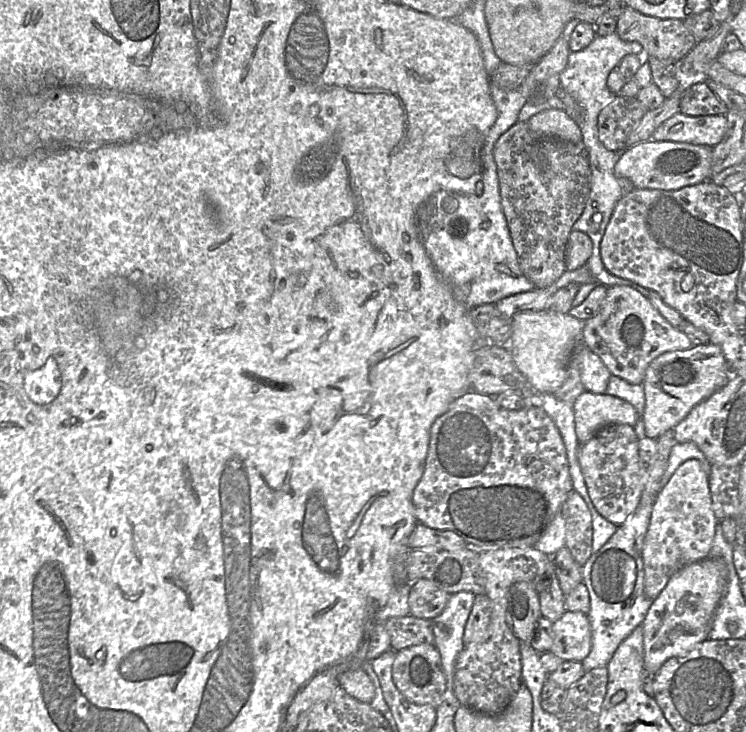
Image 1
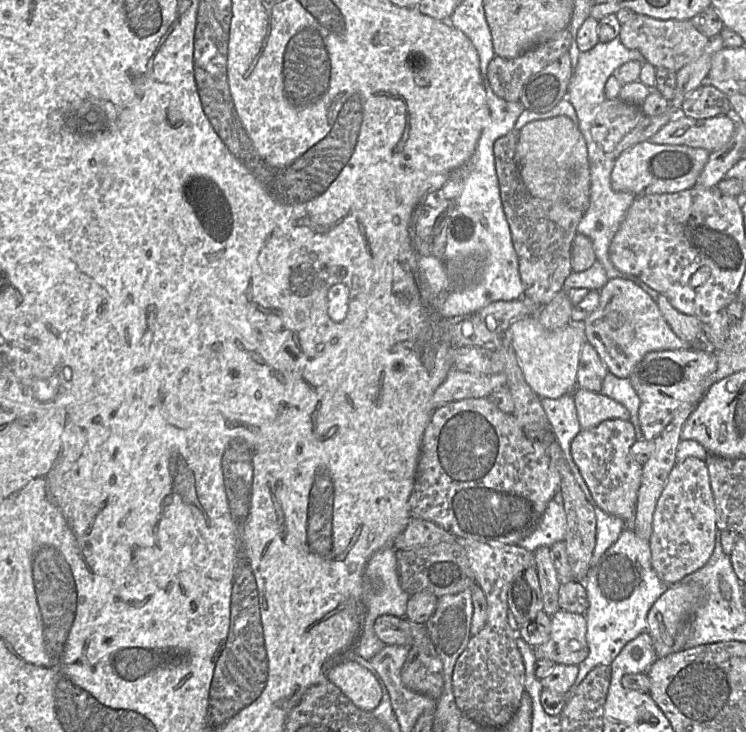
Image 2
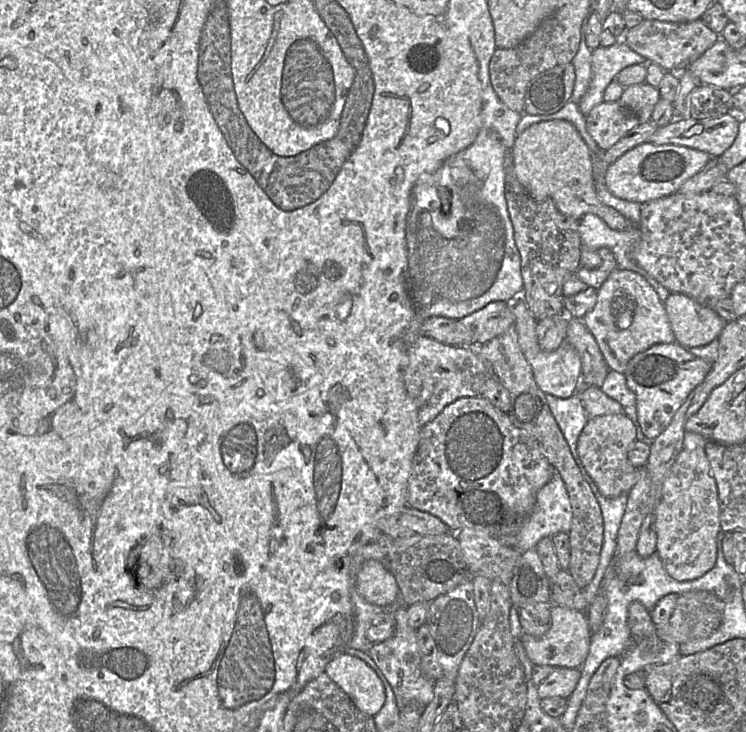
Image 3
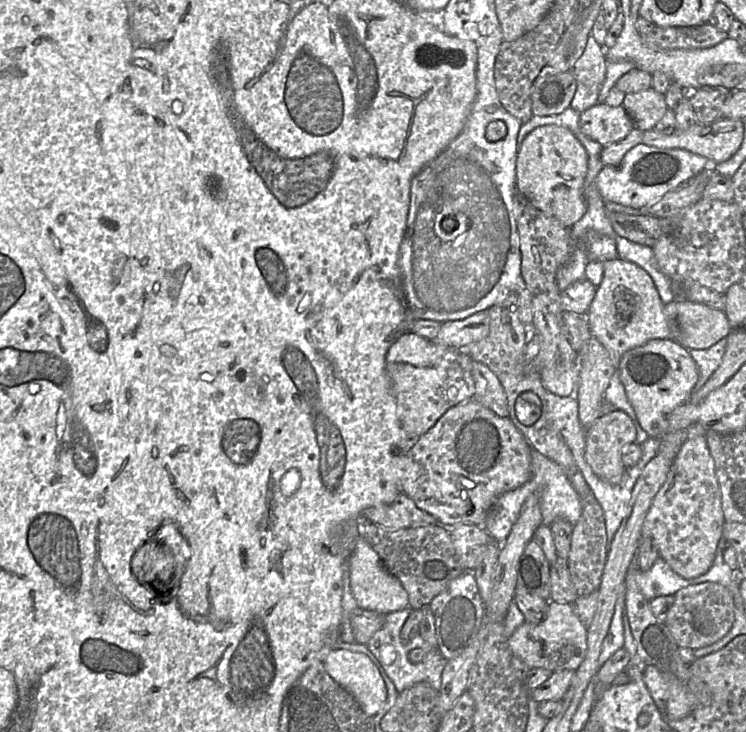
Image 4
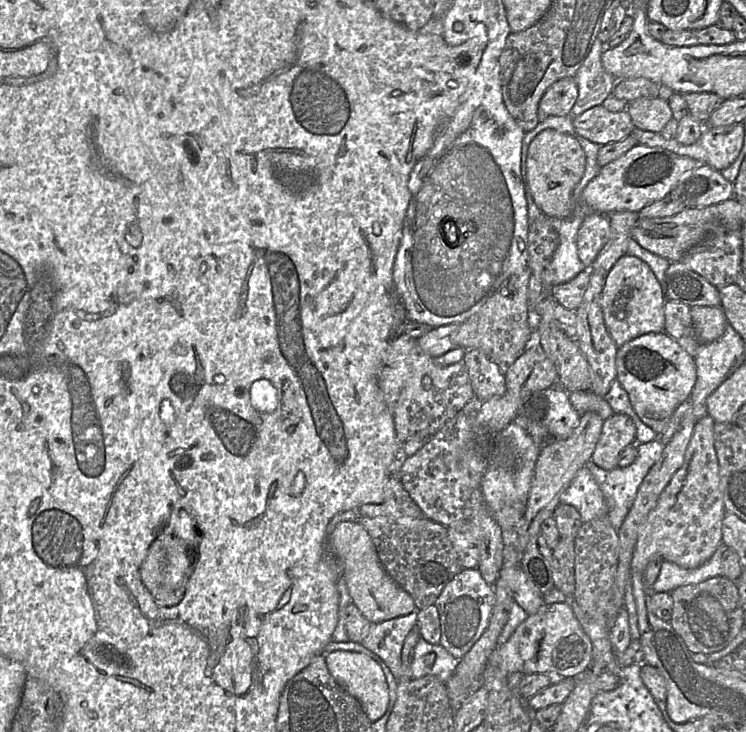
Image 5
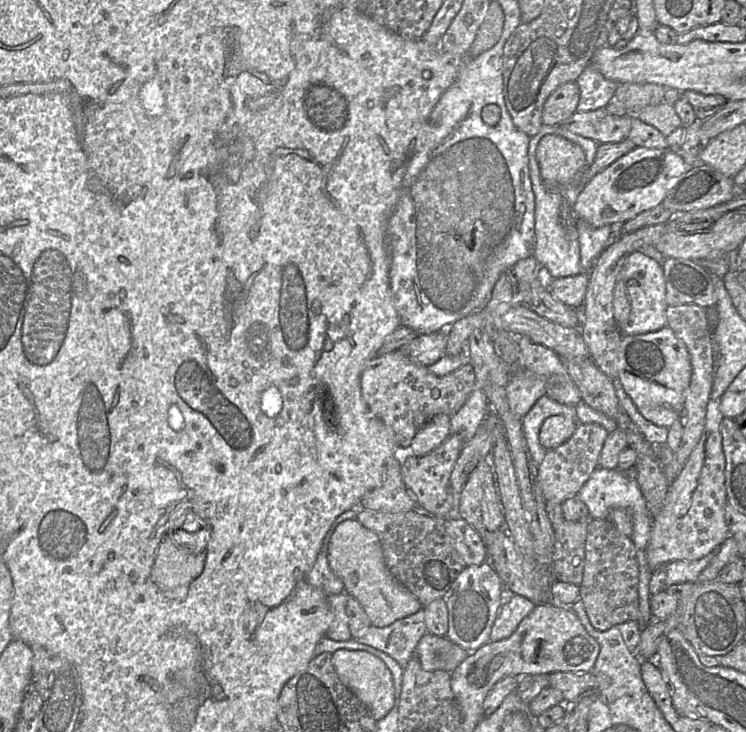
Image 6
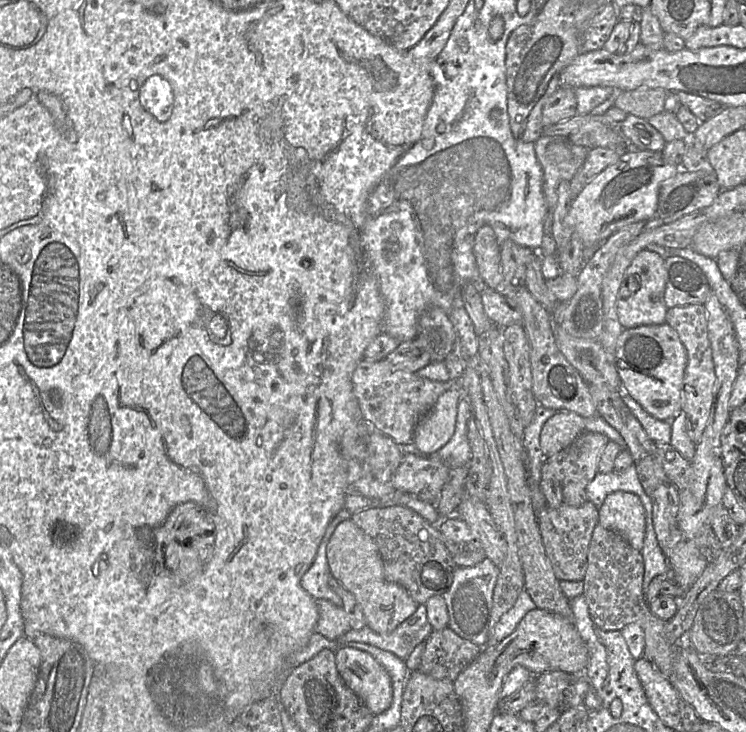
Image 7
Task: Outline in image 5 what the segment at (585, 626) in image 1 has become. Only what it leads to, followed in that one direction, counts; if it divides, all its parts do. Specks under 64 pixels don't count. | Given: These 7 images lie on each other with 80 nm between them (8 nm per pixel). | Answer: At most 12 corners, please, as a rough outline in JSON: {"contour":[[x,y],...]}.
{"contour":[[567,603],[528,616],[486,666],[575,678],[593,644]]}

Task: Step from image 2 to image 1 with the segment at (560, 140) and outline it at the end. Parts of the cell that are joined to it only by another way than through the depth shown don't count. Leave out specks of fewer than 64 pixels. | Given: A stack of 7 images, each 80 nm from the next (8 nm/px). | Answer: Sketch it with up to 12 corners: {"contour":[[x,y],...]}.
{"contour":[[564,110],[533,115],[529,129],[539,135],[581,143],[577,123]]}

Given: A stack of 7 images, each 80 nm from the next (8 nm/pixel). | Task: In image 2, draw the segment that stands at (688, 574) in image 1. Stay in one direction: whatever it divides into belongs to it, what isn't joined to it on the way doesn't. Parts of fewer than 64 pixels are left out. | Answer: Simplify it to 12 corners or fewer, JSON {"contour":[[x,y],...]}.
{"contour":[[673,583],[648,612],[658,658],[684,649],[701,588]]}

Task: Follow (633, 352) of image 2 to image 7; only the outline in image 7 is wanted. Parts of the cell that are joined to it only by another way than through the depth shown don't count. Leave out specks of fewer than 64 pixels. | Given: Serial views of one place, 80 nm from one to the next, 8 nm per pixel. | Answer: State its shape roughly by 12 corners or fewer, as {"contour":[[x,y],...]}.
{"contour":[[644,249],[617,296],[624,329],[666,323],[665,258]]}

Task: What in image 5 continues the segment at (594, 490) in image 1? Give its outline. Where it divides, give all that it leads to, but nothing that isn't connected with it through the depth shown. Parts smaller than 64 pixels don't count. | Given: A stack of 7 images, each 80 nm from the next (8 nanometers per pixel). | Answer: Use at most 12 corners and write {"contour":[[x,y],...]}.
{"contour":[[615,413],[603,421],[592,461],[619,467],[619,455],[636,442],[632,418]]}

